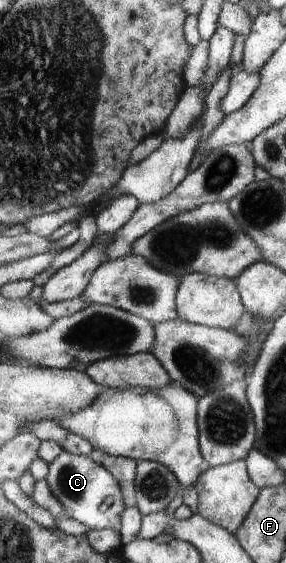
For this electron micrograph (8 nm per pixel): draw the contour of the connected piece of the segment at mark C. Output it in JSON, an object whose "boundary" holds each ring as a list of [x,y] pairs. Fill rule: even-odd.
{"boundary":[[[65,449],[49,466],[46,480],[52,494],[62,502],[64,508],[72,519],[91,529],[113,529],[121,533],[122,516],[127,510],[127,505],[119,481],[102,465],[87,455],[76,455]]]}

